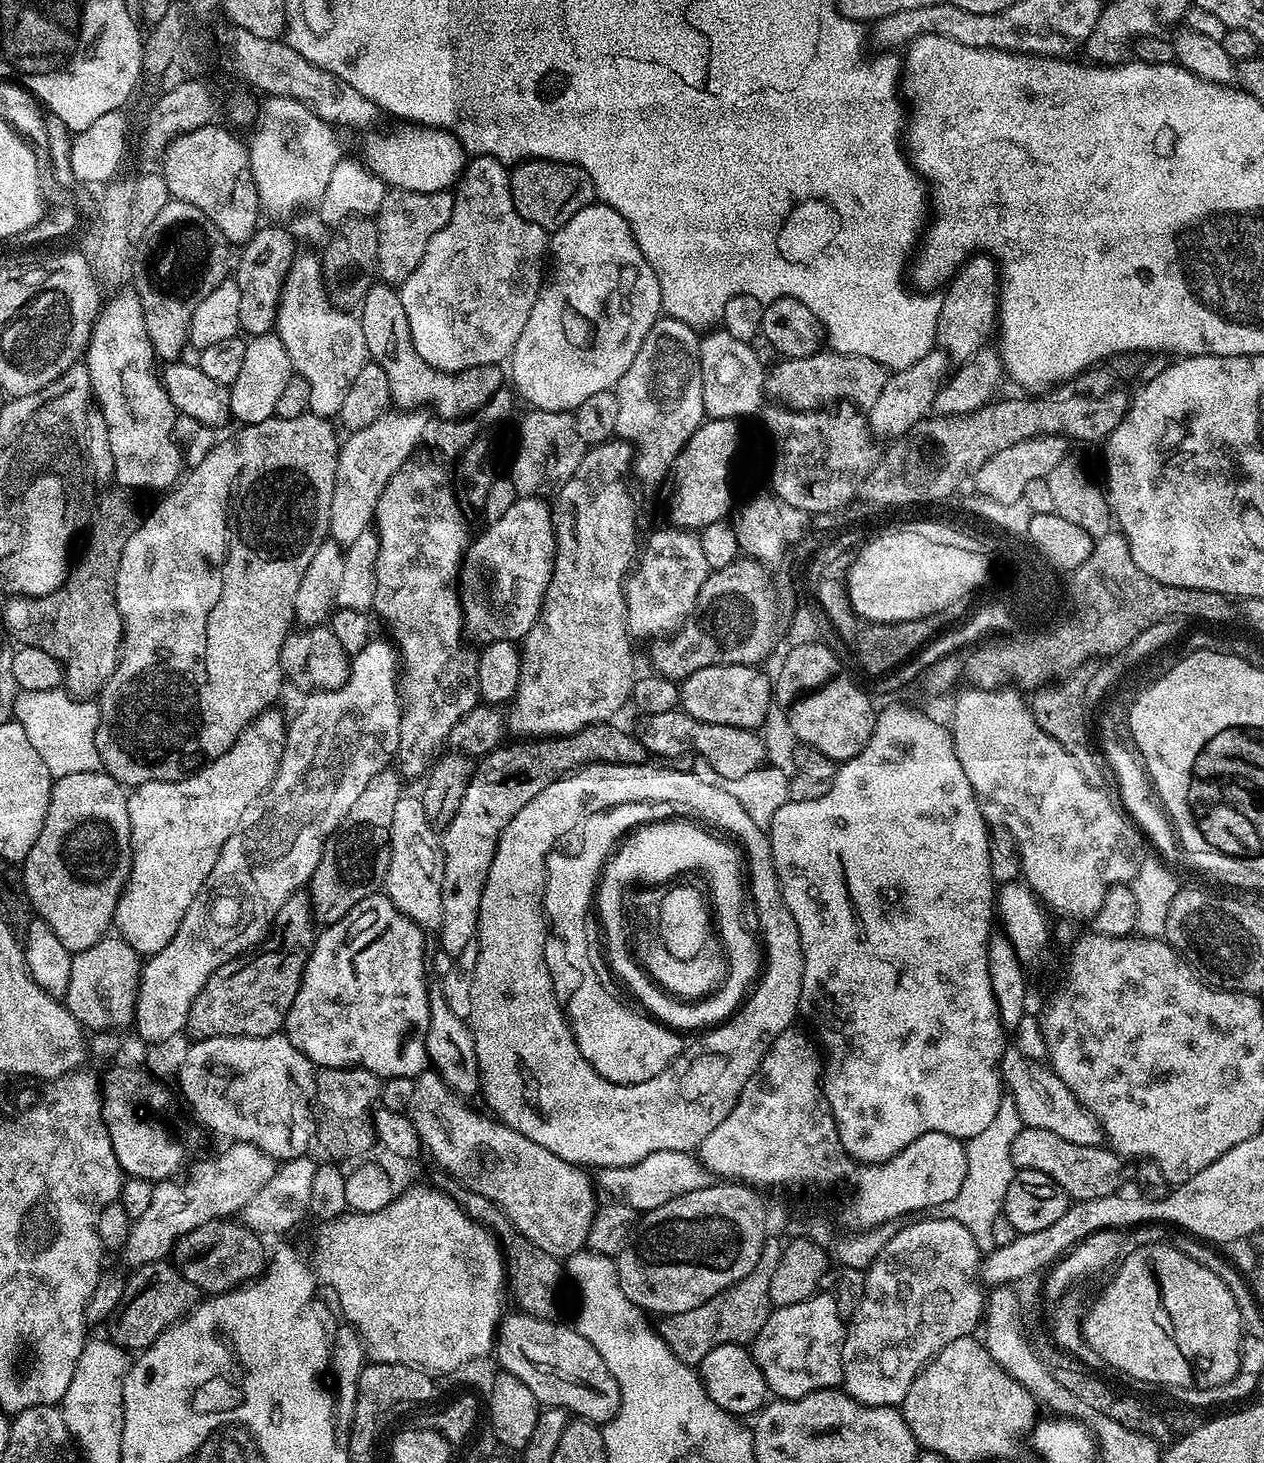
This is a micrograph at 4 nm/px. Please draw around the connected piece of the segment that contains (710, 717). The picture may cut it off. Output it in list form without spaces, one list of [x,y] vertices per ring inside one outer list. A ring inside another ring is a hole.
[[[719,664],[690,674],[680,684],[683,711],[718,726],[760,730],[772,708],[772,680],[760,670],[751,664]]]

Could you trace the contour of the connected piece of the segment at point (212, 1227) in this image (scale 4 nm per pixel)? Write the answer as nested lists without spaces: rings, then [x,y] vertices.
[[[223,1219],[212,1221],[210,1224],[198,1226],[190,1234],[186,1234],[182,1240],[177,1240],[174,1249],[174,1256],[179,1261],[178,1267],[181,1274],[196,1287],[197,1290],[203,1290],[208,1294],[219,1294],[220,1284],[212,1284],[212,1280],[216,1280],[216,1272],[220,1272],[220,1268],[224,1268],[224,1264],[236,1264],[236,1260],[240,1260],[240,1268],[248,1268],[248,1272],[252,1272],[252,1268],[259,1268],[264,1271],[266,1267],[266,1248],[264,1252],[264,1244],[261,1237],[256,1235],[251,1227],[243,1228],[240,1224],[226,1224]]]

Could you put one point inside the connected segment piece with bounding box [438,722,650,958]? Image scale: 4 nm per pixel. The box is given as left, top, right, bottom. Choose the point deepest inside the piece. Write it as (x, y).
(507, 778)

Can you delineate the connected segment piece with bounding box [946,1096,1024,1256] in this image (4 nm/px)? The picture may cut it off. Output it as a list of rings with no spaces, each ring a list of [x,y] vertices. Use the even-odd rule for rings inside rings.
[[[1010,1096],[1000,1101],[998,1113],[979,1134],[971,1136],[965,1143],[968,1173],[959,1188],[954,1200],[946,1206],[949,1215],[962,1222],[972,1232],[975,1244],[981,1255],[988,1255],[996,1248],[993,1236],[993,1222],[1002,1214],[1006,1189],[1016,1173],[1012,1160],[1012,1144],[1021,1129],[1023,1120],[1017,1112],[1017,1107]]]

